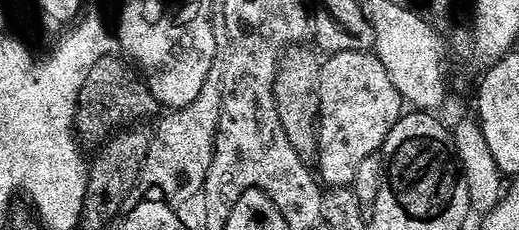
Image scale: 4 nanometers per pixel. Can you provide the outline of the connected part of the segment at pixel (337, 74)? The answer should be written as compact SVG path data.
M373 51L329 53L320 70L316 172L321 183L331 188L353 185L360 162L381 149L388 130L396 126L403 112L402 95Z

